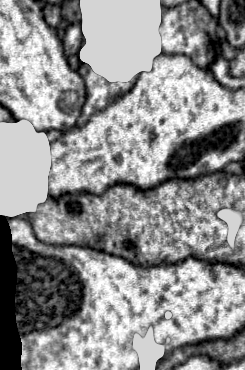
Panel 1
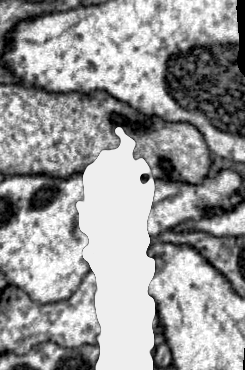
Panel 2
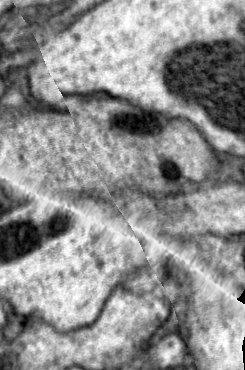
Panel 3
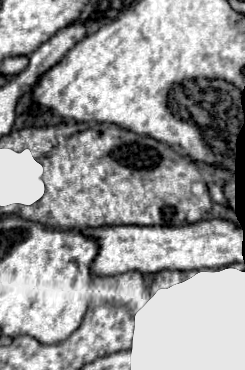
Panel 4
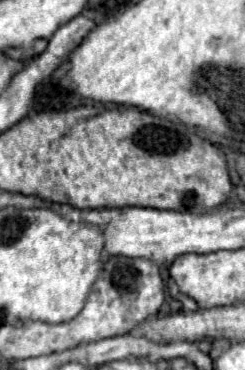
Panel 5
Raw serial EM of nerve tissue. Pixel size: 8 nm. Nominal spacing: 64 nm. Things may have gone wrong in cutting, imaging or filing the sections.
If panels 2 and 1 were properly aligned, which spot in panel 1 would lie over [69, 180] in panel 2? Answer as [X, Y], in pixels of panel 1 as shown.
[164, 174]

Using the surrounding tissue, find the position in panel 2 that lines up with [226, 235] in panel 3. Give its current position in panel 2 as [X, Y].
[222, 240]

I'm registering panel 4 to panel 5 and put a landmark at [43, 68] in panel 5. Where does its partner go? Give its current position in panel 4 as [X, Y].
[24, 86]

